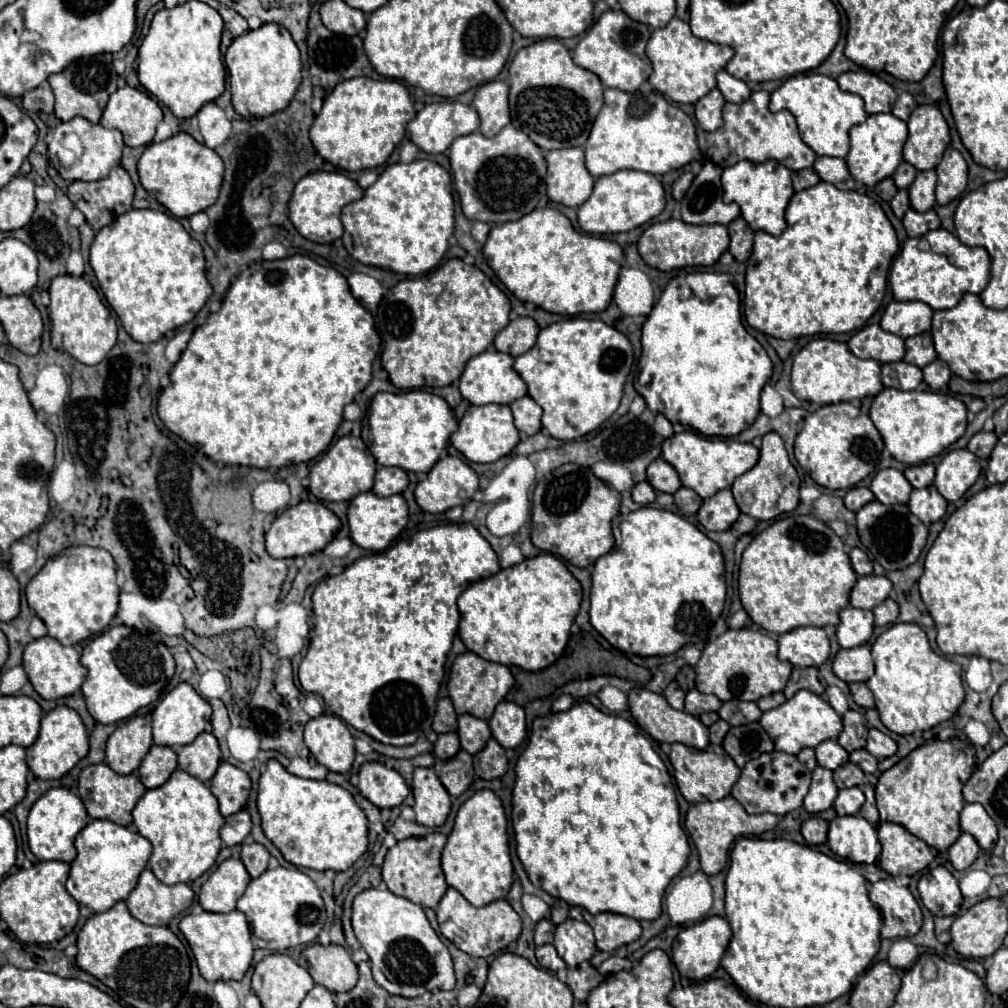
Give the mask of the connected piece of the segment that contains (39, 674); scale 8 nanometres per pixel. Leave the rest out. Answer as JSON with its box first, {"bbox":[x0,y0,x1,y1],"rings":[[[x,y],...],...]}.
{"bbox":[22,636,86,700],"rings":[[[42,636],[38,640],[32,640],[24,648],[24,660],[22,666],[28,674],[28,680],[32,682],[34,690],[44,698],[44,700],[58,700],[64,696],[74,694],[86,676],[86,668],[80,664],[80,652],[74,646],[62,646],[50,636]]]}

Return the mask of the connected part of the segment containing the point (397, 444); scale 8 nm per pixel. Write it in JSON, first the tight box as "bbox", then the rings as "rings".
{"bbox":[370,390,458,472],"rings":[[[410,390],[400,394],[378,392],[370,402],[370,452],[380,466],[398,466],[408,472],[428,472],[440,458],[450,434],[458,430],[458,424],[444,398],[424,392]]]}

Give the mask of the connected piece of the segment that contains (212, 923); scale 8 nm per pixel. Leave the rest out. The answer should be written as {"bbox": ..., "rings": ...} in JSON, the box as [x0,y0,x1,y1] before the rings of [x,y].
{"bbox":[180,910,254,982],"rings":[[[232,910],[226,914],[214,914],[214,912],[202,912],[196,916],[188,914],[180,920],[180,930],[188,940],[188,946],[192,948],[200,974],[208,982],[242,980],[242,976],[252,964],[254,954],[254,946],[250,940],[250,926],[242,912]]]}

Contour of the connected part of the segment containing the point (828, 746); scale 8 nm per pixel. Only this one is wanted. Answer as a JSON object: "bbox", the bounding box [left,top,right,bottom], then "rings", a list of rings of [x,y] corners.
{"bbox":[816,740,848,770],"rings":[[[824,740],[816,746],[816,760],[822,768],[836,770],[838,766],[848,762],[848,752],[836,740]]]}

